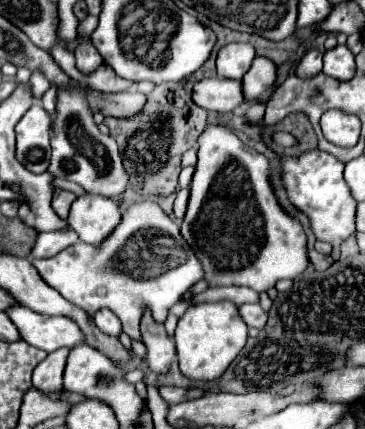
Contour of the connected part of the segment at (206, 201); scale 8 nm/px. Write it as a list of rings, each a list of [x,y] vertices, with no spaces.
[[[208,126],[200,138],[200,158],[190,186],[188,212],[182,222],[182,236],[192,246],[204,266],[204,280],[210,286],[248,286],[266,292],[282,278],[296,278],[308,266],[306,234],[300,222],[292,220],[274,198],[268,184],[268,160],[244,146],[244,142],[226,126]]]

